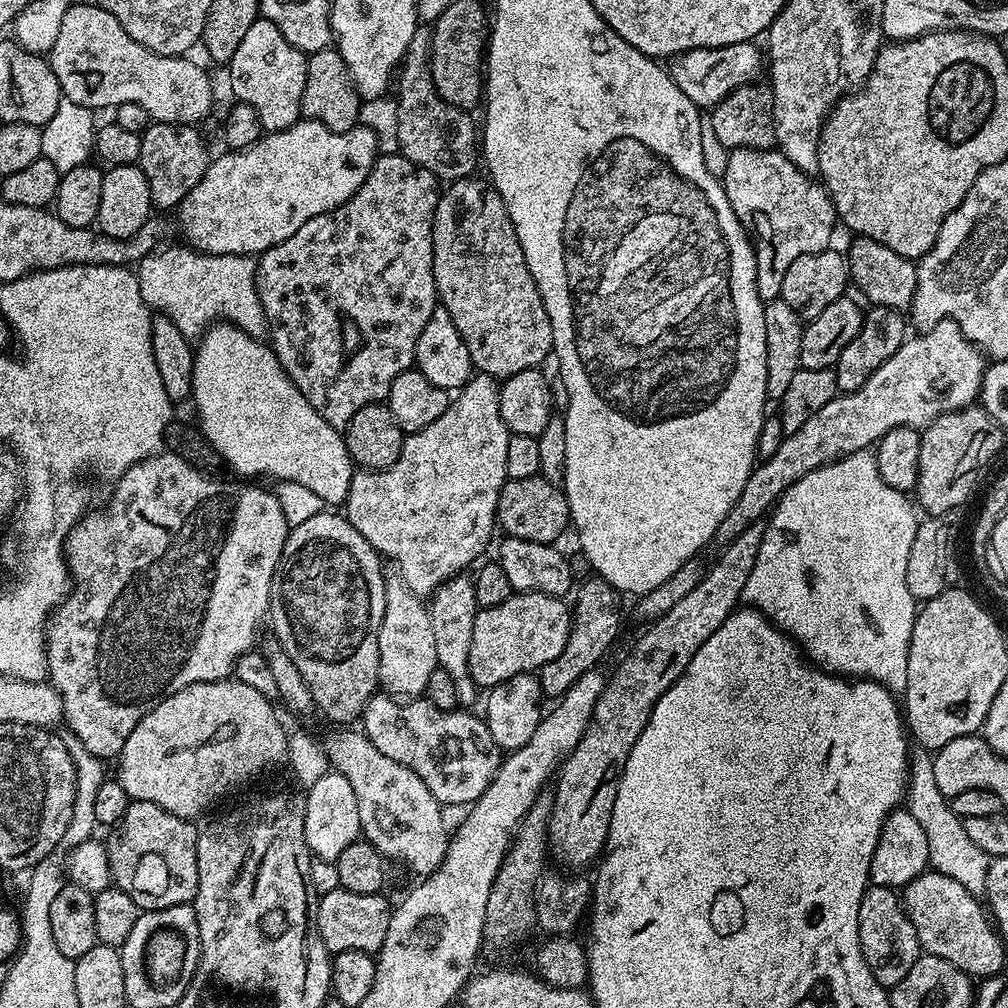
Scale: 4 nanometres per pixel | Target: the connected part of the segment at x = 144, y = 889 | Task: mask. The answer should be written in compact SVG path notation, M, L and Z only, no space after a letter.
M131 801L126 814L122 814L120 821L111 829L112 837L106 840L112 884L130 894L130 898L134 898L137 906L145 912L192 904L198 894L198 828L194 825L192 820L183 820L162 810L162 806L154 806L154 802Z

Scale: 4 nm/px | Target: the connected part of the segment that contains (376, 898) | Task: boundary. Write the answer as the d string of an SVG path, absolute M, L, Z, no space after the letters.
M332 886L328 893L319 897L316 905L316 935L329 953L342 951L364 951L379 953L382 942L386 942L386 930L390 930L393 905L384 901L380 894L354 894L339 886Z

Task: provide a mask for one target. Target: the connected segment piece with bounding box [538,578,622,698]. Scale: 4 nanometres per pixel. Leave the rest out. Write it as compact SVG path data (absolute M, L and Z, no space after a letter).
M591 578L584 585L577 587L574 592L576 604L571 605L572 629L570 638L566 638L566 646L562 646L562 654L554 658L554 662L546 662L538 670L540 677L540 691L545 697L559 698L582 678L582 674L593 671L596 664L612 648L616 635L620 632L620 600L621 593L617 592L610 582L599 578Z

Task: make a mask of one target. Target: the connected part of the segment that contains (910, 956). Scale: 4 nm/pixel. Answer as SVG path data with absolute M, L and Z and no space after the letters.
M872 884L865 890L862 906L858 906L858 938L862 954L866 958L866 966L870 966L870 974L874 974L874 978L878 978L881 986L889 990L895 988L898 982L902 982L906 974L910 974L910 966L914 966L916 959L922 955L916 927L904 909L901 897L893 889L883 888L877 884Z

